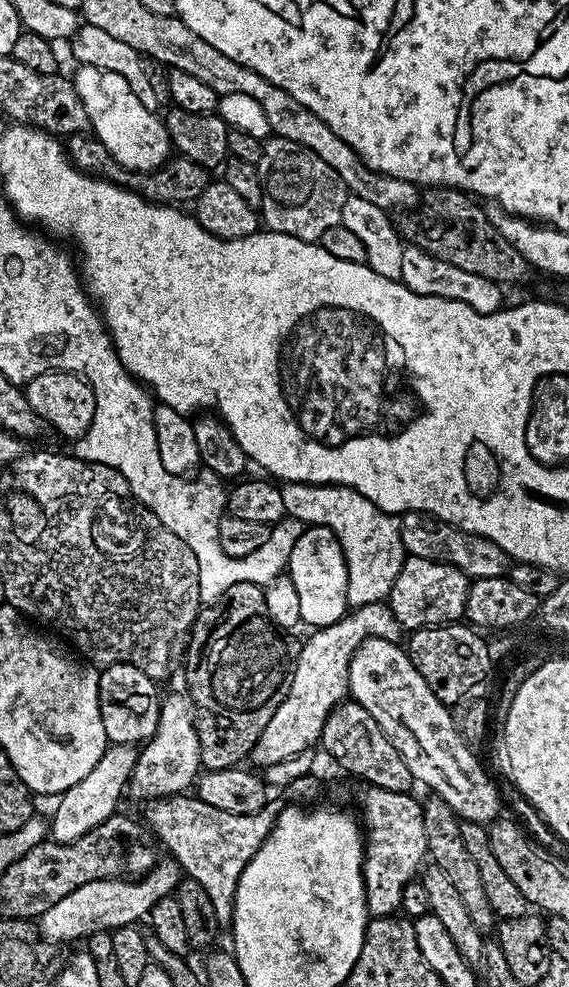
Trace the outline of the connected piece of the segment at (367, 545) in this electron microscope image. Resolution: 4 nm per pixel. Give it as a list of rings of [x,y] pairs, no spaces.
[[[284,482],[279,485],[279,490],[282,506],[291,519],[300,521],[304,526],[317,524],[329,528],[338,538],[346,558],[349,605],[361,608],[387,601],[406,557],[399,519],[342,484]]]

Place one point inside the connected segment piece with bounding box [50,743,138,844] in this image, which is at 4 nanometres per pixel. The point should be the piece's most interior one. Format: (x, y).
(88, 803)

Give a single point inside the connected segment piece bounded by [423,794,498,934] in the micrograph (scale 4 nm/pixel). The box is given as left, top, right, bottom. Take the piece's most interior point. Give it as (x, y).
(447, 852)

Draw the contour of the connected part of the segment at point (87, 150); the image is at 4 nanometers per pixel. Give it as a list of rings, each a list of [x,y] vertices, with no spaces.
[[[77,134],[67,137],[66,151],[73,166],[88,176],[94,176],[98,180],[109,180],[119,188],[129,188],[137,192],[144,200],[150,200],[158,204],[170,204],[173,206],[184,206],[184,203],[195,202],[206,190],[210,183],[209,169],[198,166],[198,162],[190,162],[190,158],[176,154],[164,163],[163,168],[157,168],[154,172],[135,172],[118,163],[102,146],[102,142],[91,134]]]

